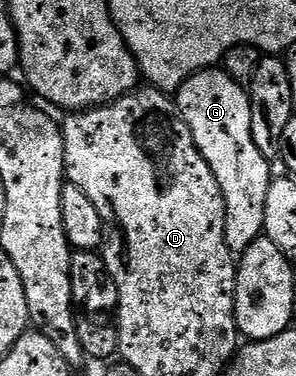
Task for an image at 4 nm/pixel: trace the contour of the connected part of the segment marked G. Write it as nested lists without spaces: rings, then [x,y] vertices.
[[[207,69],[190,75],[176,92],[178,111],[192,129],[192,141],[200,149],[216,185],[224,197],[228,249],[241,253],[263,234],[264,205],[269,185],[269,159],[265,159],[252,141],[252,105],[249,90],[223,69]]]

